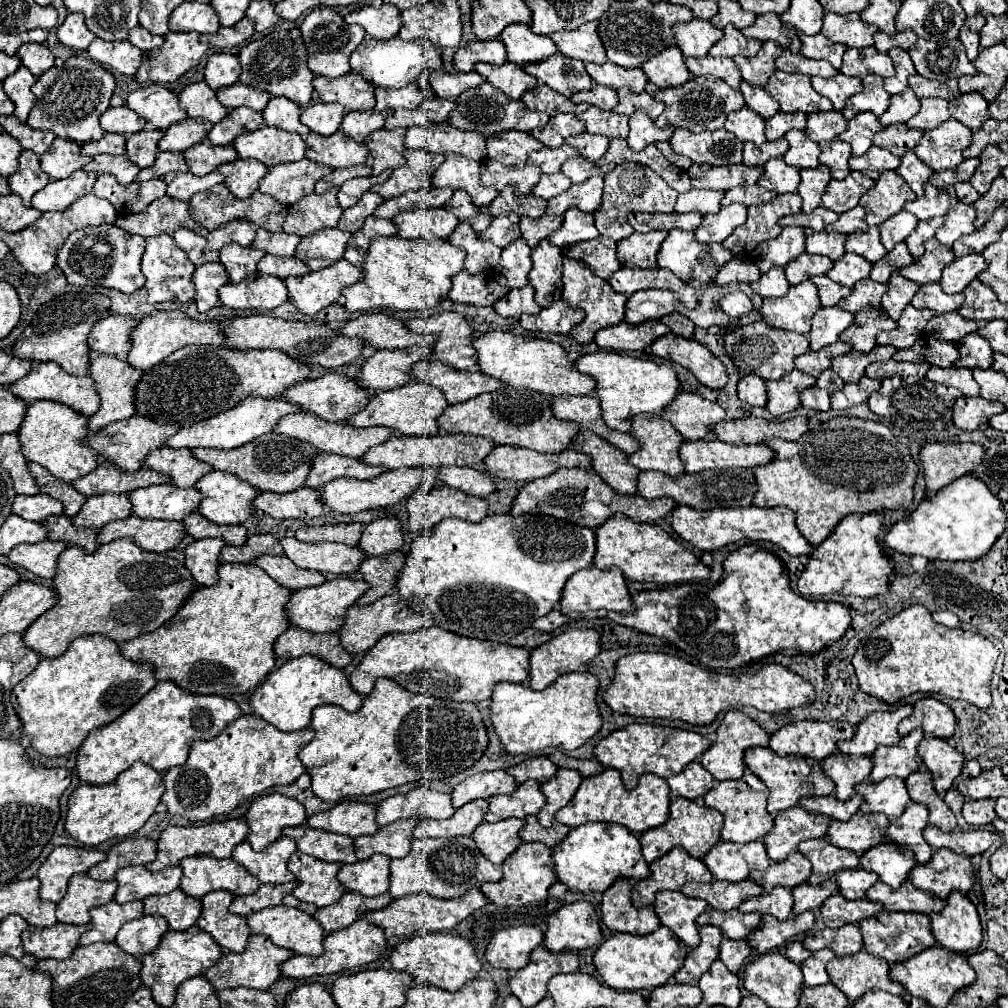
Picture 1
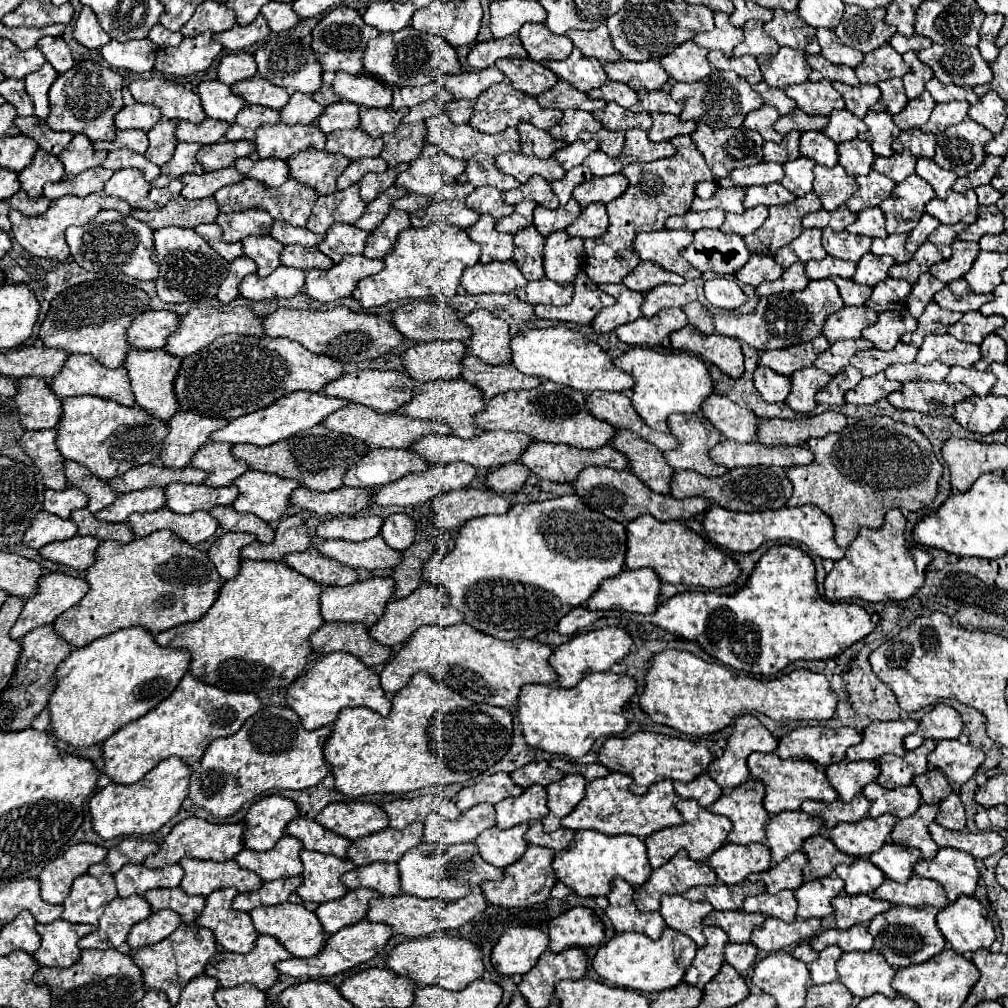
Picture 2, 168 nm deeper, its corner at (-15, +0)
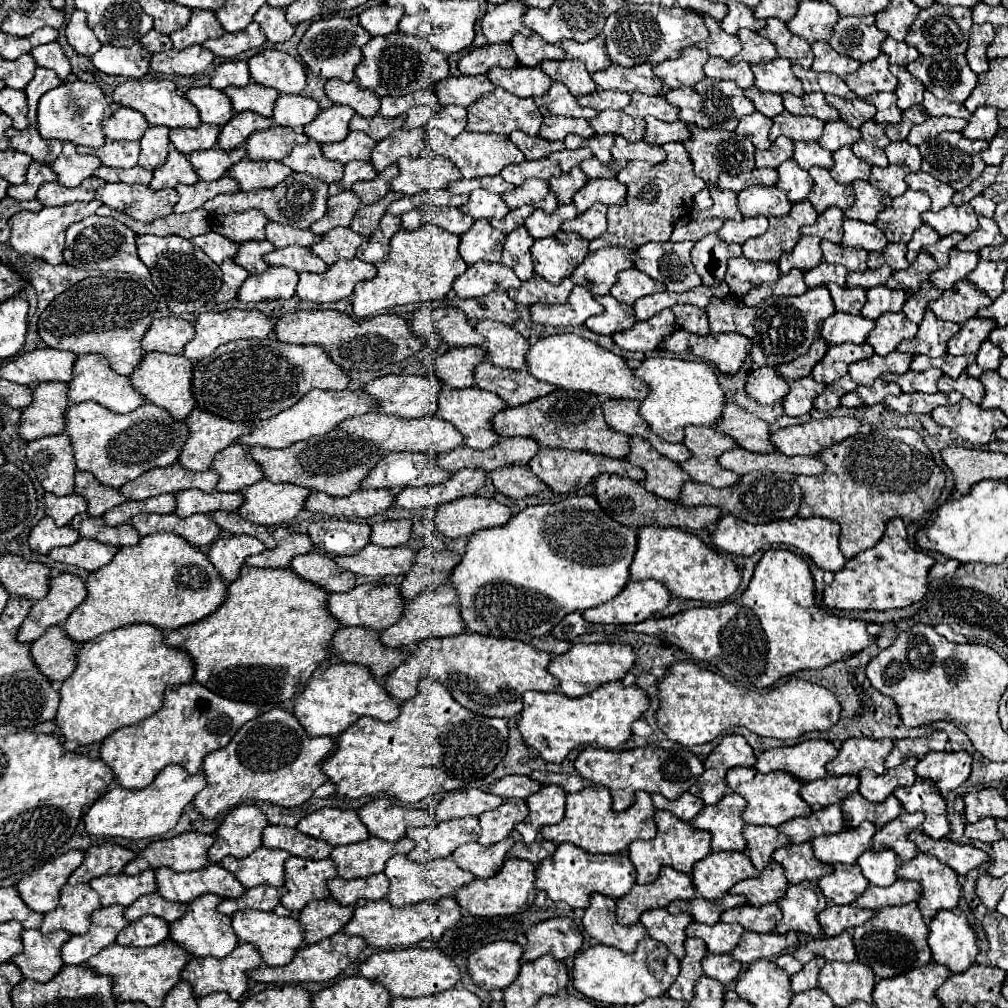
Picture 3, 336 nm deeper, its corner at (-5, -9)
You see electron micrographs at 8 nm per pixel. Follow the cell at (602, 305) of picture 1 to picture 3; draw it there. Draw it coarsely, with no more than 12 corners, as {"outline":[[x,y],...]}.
{"outline":[[595,295],[605,307],[585,321],[599,335],[633,327],[635,311],[611,295]]}

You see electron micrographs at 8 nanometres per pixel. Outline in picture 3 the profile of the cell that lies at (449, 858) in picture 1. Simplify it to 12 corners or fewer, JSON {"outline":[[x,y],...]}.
{"outline":[[395,855],[383,873],[397,907],[455,895],[475,879],[451,857]]}

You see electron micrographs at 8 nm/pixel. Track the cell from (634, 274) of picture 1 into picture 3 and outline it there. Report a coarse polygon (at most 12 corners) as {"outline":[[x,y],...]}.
{"outline":[[637,267],[619,273],[611,295],[627,305],[665,291]]}

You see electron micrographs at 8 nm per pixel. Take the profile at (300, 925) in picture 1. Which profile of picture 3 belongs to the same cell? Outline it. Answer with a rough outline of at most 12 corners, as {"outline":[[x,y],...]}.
{"outline":[[237,911],[239,941],[257,945],[271,967],[287,965],[303,947],[293,917]]}

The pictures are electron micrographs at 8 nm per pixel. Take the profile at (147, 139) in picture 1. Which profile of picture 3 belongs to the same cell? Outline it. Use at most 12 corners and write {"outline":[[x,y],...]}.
{"outline":[[149,127],[139,141],[139,165],[155,171],[167,161],[169,129]]}

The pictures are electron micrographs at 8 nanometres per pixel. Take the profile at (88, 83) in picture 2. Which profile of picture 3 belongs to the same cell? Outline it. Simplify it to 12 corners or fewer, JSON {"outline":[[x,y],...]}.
{"outline":[[63,81],[41,97],[43,139],[99,149],[111,115],[101,87]]}

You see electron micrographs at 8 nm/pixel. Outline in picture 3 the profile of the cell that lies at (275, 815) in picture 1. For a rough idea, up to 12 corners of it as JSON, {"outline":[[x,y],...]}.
{"outline":[[239,805],[217,829],[209,859],[245,857],[269,825],[255,805]]}

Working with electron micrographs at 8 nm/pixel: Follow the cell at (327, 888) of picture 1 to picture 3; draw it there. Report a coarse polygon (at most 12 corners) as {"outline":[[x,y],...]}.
{"outline":[[289,857],[281,903],[301,911],[329,897],[331,859]]}

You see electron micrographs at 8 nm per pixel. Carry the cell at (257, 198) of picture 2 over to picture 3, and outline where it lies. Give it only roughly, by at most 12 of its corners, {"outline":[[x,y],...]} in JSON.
{"outline":[[305,173],[275,189],[217,195],[213,217],[259,209],[309,229],[325,215],[327,185]]}

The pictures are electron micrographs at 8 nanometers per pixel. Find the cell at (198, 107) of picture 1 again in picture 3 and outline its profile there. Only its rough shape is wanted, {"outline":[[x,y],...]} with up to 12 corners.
{"outline":[[193,87],[187,99],[203,123],[223,127],[235,115],[229,97]]}

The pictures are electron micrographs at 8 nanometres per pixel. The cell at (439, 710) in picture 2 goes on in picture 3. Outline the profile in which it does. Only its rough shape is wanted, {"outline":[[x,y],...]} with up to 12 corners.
{"outline":[[423,679],[361,717],[323,773],[347,799],[419,803],[487,777],[507,721]]}

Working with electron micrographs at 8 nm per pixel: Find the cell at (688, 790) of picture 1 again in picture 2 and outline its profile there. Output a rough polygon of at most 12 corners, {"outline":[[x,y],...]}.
{"outline":[[709,774],[693,782],[673,782],[681,798],[709,808],[723,794]]}

